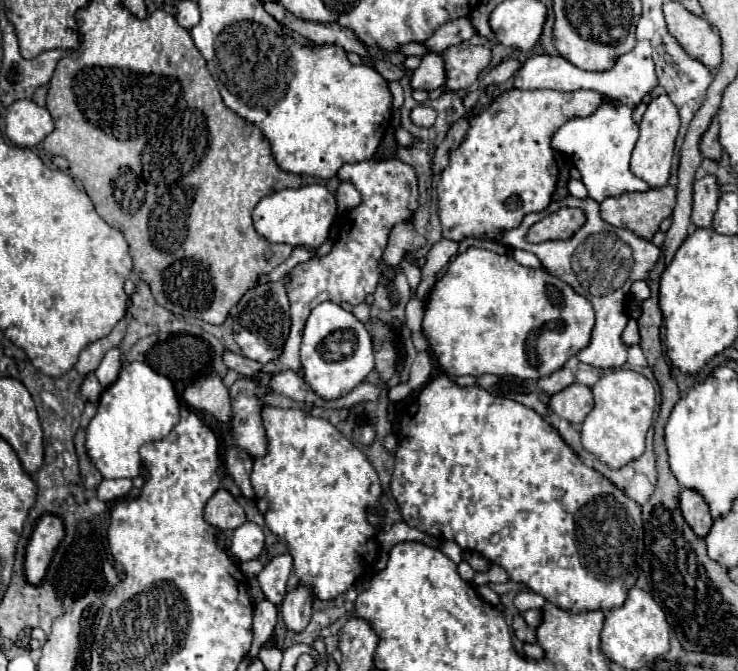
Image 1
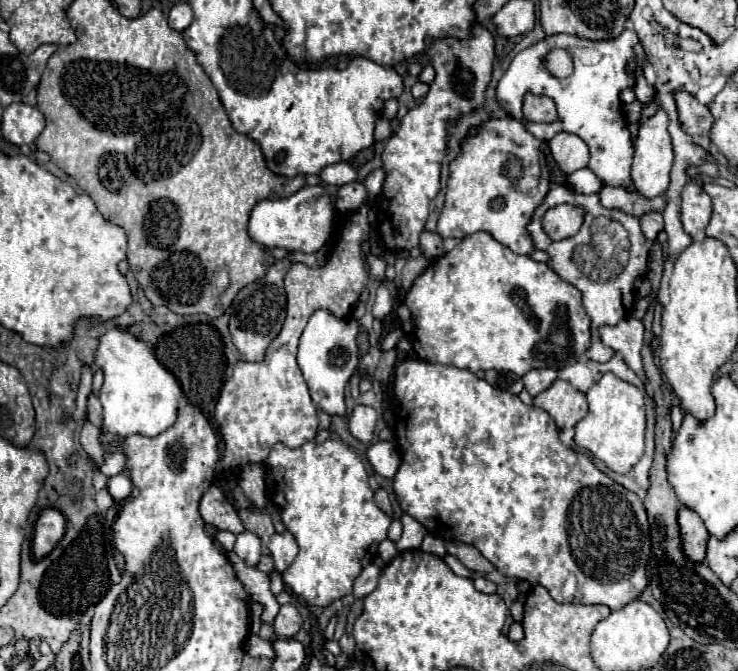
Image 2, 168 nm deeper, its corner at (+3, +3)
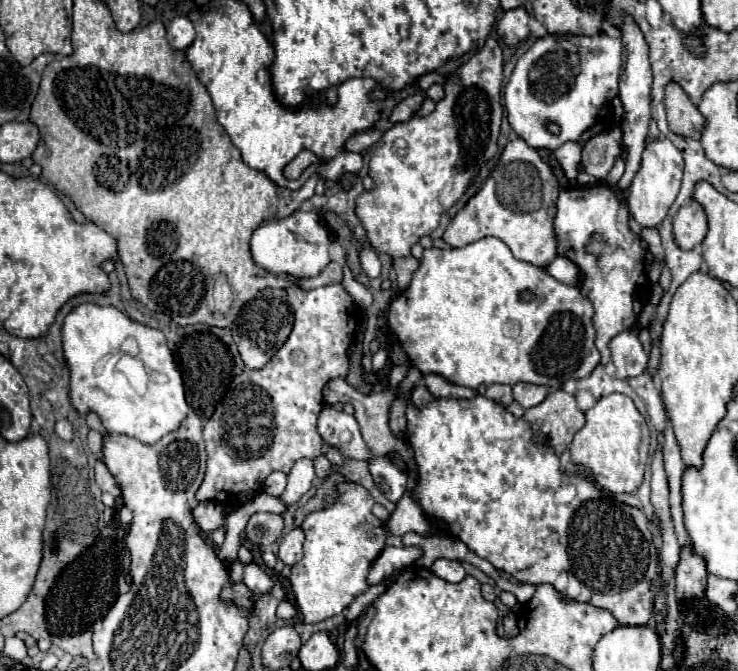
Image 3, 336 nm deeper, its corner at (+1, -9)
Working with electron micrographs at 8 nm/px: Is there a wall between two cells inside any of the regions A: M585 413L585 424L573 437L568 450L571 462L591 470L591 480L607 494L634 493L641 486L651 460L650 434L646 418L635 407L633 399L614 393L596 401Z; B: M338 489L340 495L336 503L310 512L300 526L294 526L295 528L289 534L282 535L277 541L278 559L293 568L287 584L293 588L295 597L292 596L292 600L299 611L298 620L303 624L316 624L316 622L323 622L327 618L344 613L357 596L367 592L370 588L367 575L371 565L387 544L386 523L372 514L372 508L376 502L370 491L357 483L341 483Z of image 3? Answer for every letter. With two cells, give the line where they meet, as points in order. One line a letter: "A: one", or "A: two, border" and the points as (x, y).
A: one
B: two, border (299, 527), (304, 532), (303, 553), (299, 561), (292, 566)

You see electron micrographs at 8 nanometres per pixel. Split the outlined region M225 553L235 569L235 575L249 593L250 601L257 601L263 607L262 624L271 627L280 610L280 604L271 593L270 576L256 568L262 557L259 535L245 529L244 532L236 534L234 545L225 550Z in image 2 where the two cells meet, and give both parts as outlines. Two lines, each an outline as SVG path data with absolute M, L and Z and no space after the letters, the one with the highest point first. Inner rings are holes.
M251 530L236 534L234 545L230 548L232 552L243 560L247 566L256 567L262 557L262 545L259 535Z
M231 549L225 550L225 553L235 569L235 575L239 577L241 584L249 593L250 601L257 601L263 607L262 624L271 627L280 610L280 604L276 596L271 593L270 576L256 567L247 566Z

